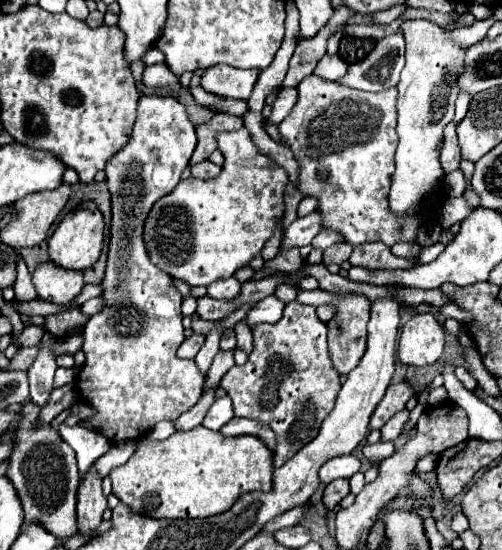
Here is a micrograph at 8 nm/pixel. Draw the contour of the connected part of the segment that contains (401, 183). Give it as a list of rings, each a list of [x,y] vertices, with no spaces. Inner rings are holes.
[[[427,19],[403,21],[401,33],[405,35],[405,67],[401,71],[399,103],[397,103],[397,133],[399,147],[395,153],[395,175],[389,191],[389,205],[395,215],[415,211],[425,195],[431,195],[445,173],[439,163],[437,143],[443,139],[443,129],[455,117],[455,99],[459,95],[459,77],[465,67],[465,47],[455,43],[449,31]]]

